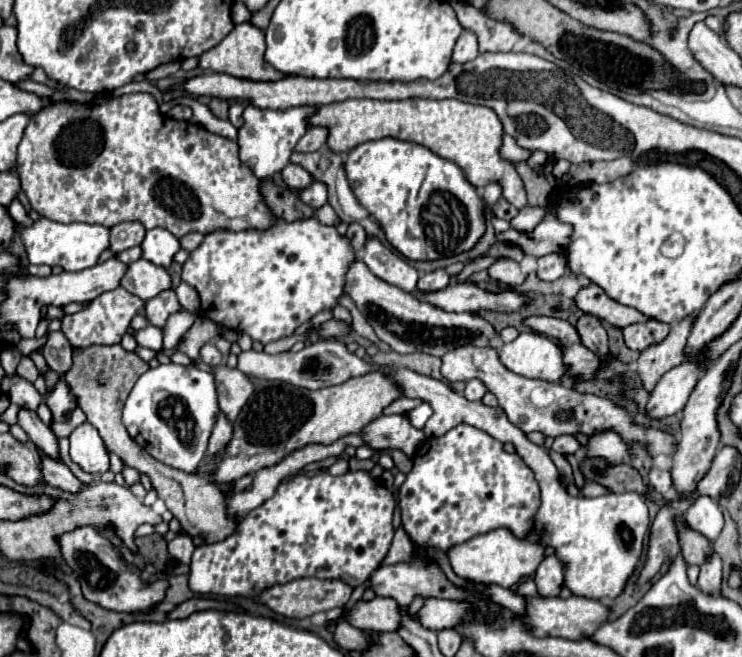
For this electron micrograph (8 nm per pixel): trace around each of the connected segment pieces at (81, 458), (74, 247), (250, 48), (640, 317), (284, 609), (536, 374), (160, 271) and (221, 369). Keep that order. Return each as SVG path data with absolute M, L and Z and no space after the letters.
M88 422L78 426L70 434L70 458L84 472L104 474L106 470L110 470L110 456L104 446L104 440Z
M40 218L32 228L22 228L22 240L26 244L30 264L60 266L66 272L78 272L98 264L100 254L108 248L110 230L100 224L60 224L48 218Z
M244 22L244 24L234 26L234 30L222 40L222 44L204 52L200 56L198 68L206 70L206 72L224 72L224 74L230 74L230 76L236 76L236 78L246 78L246 80L262 80L262 82L280 80L284 74L278 72L276 68L272 68L264 60L264 50L266 50L264 32L258 30L256 26L252 26L250 22Z
M592 284L588 288L582 288L576 296L578 306L586 312L592 314L616 328L626 328L636 322L646 322L648 318L642 312L636 312L636 308L622 306L620 302L612 300L600 286Z
M300 578L300 580L292 580L286 584L276 584L270 586L266 590L262 590L258 594L258 600L262 604L266 604L270 610L274 610L276 614L288 616L288 618L306 618L312 616L314 612L326 612L332 610L336 606L344 608L346 602L352 596L352 588L348 584L344 584L342 580L316 580L316 578Z
M522 332L516 340L504 344L500 362L514 374L546 382L560 382L568 372L562 348L534 332Z
M140 258L138 262L128 266L128 272L120 282L120 286L142 300L150 300L156 298L160 292L170 290L172 278L164 268L154 266L152 262Z
M226 364L216 366L214 376L216 376L216 390L220 396L220 410L226 414L230 424L234 424L242 406L254 392L254 384L240 370L236 368L232 370Z

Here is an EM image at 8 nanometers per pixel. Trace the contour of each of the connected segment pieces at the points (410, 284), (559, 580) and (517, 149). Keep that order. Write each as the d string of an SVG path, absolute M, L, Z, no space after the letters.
M370 236L366 240L364 248L366 248L366 254L362 260L372 270L374 276L386 280L388 284L398 286L404 292L416 290L418 274L404 258L400 258L398 254L394 254L392 250L388 250L376 238L370 238Z
M546 556L540 566L536 568L534 582L538 586L538 592L546 598L554 598L560 594L564 586L564 562L558 556Z
M504 134L502 146L500 146L500 156L502 156L502 160L506 160L510 164L520 164L520 162L526 162L532 156L532 150L522 148L512 136Z

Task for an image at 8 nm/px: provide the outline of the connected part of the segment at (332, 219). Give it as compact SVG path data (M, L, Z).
M328 203L322 206L320 210L316 210L316 216L326 226L338 226L340 224L340 218L336 216L336 212L332 210L332 207Z

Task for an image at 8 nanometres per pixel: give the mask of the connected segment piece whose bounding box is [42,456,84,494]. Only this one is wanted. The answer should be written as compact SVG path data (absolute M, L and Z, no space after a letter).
M42 456L42 468L44 468L44 480L50 486L62 488L72 494L78 494L84 490L84 484L70 472L70 468L66 464L60 464L60 462L54 462L54 460L48 460L46 456Z

